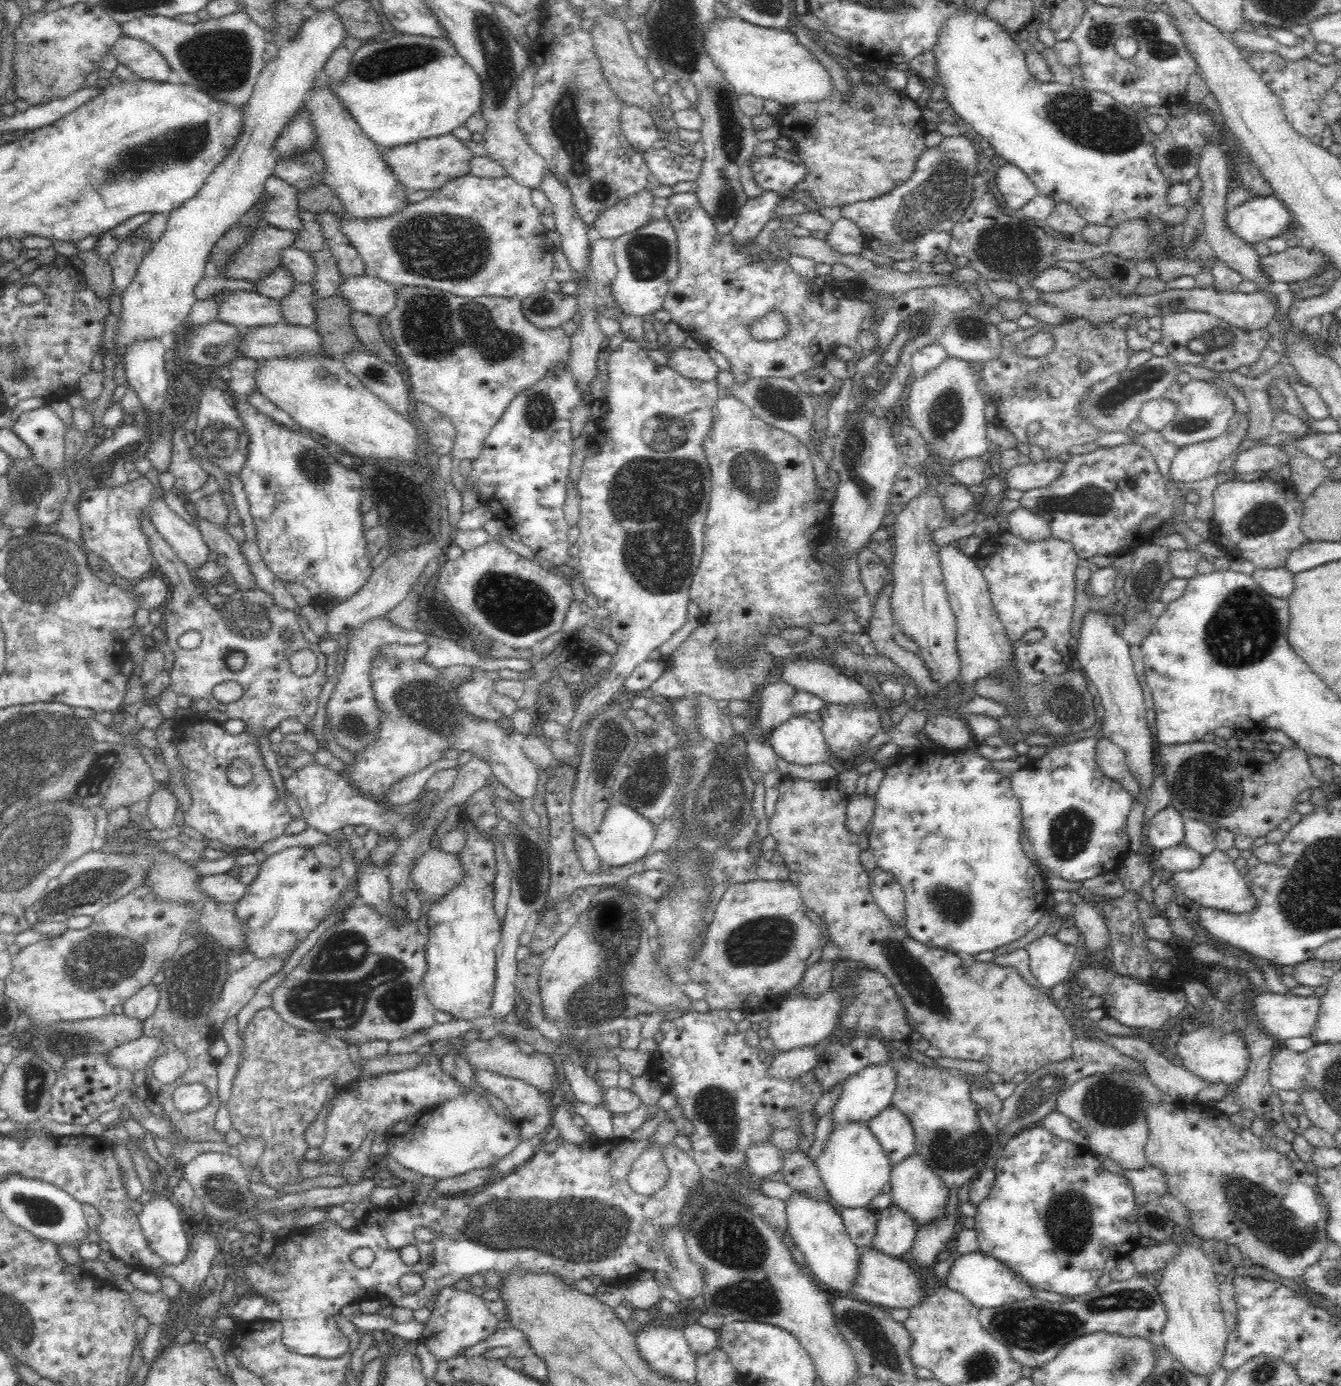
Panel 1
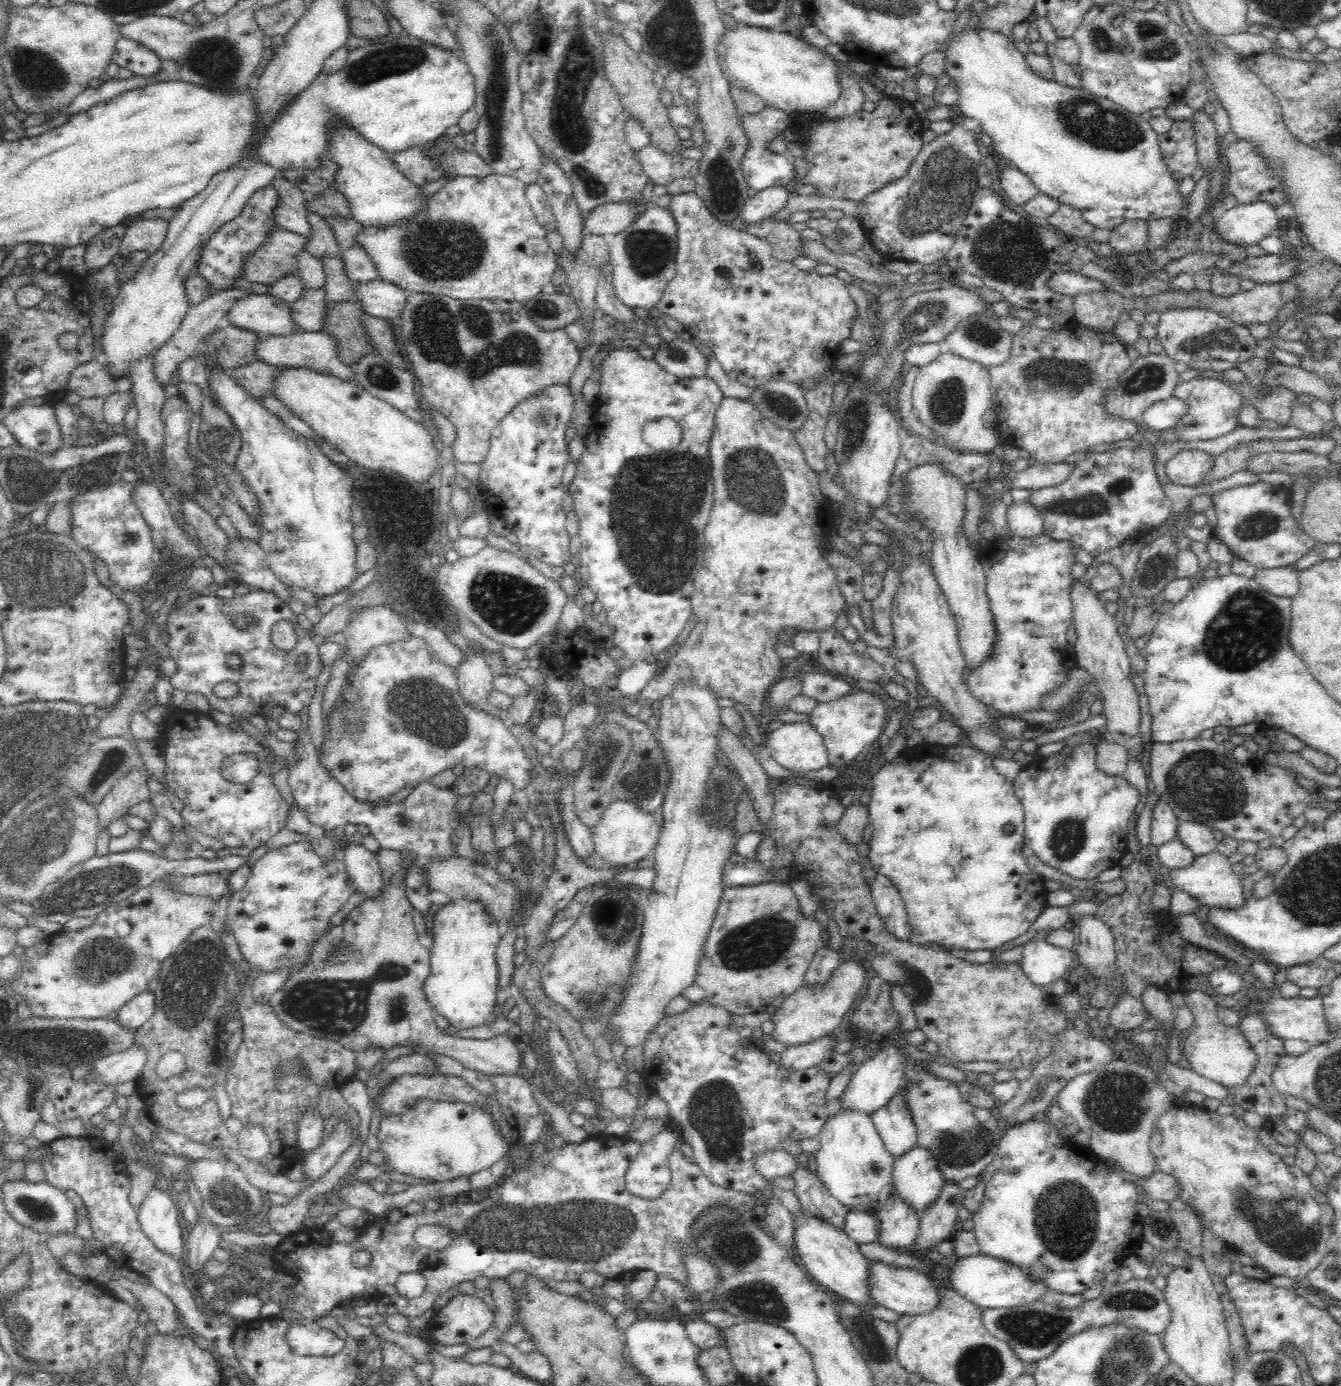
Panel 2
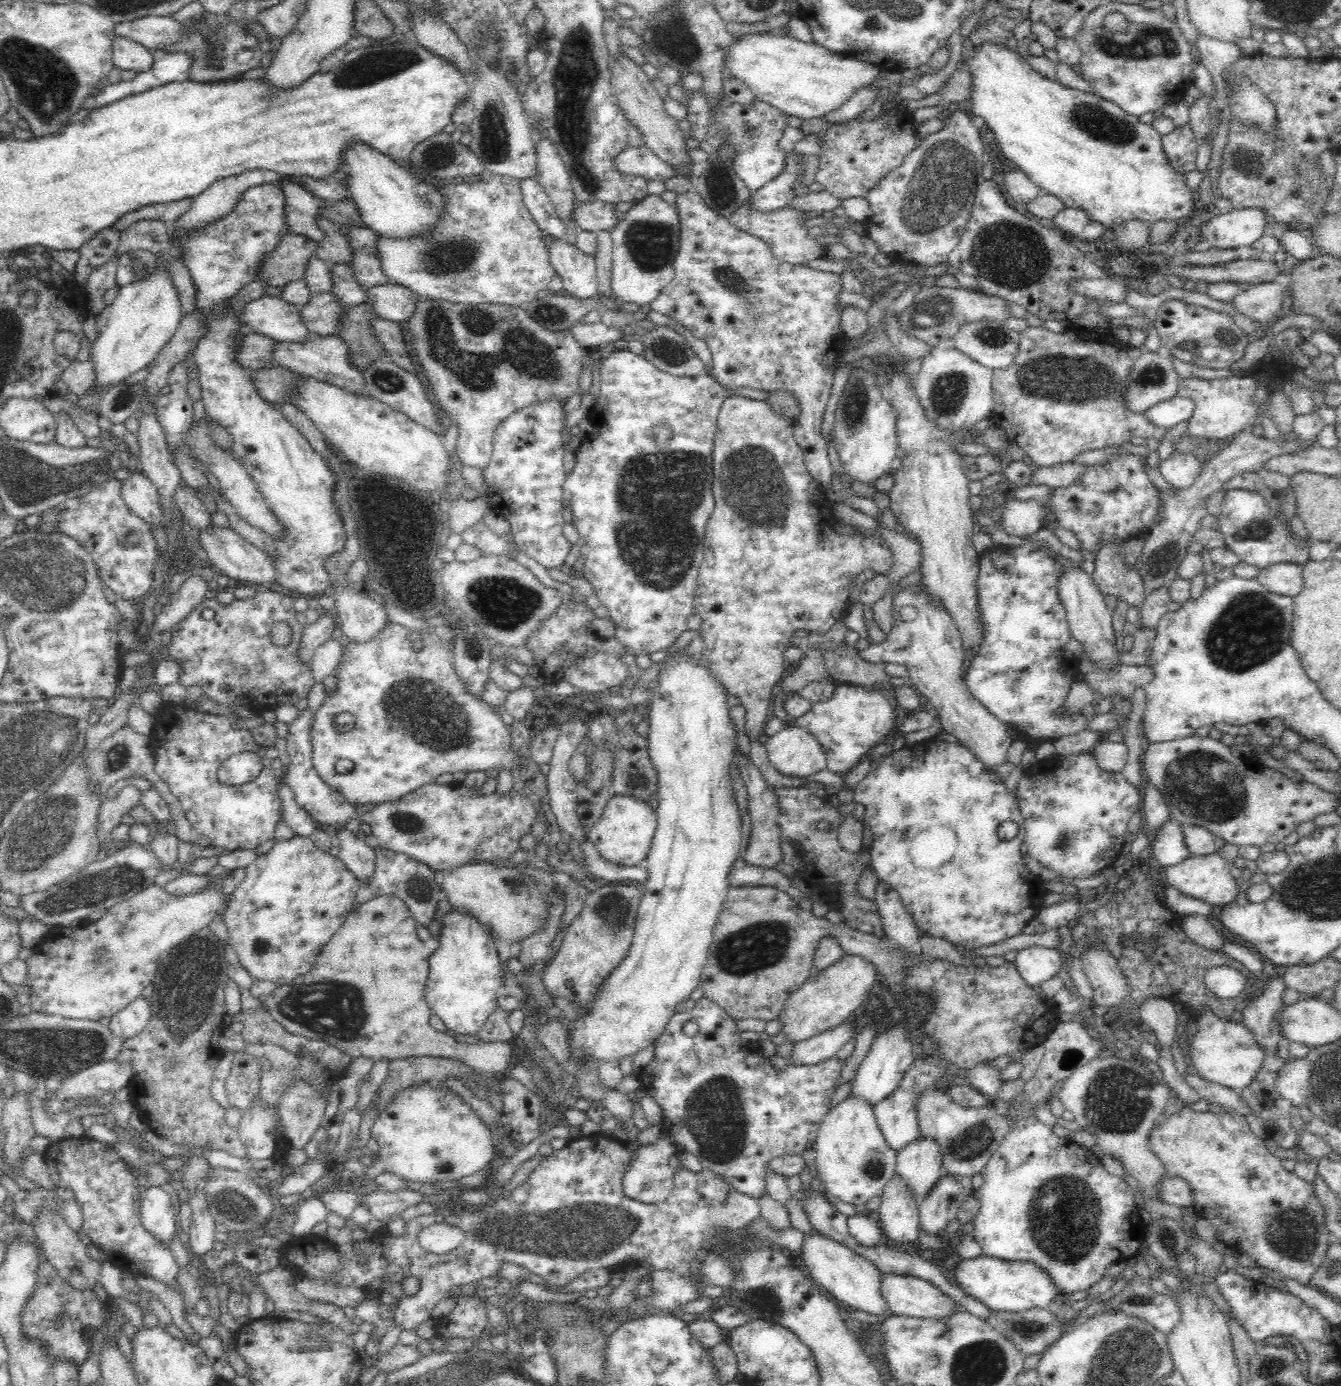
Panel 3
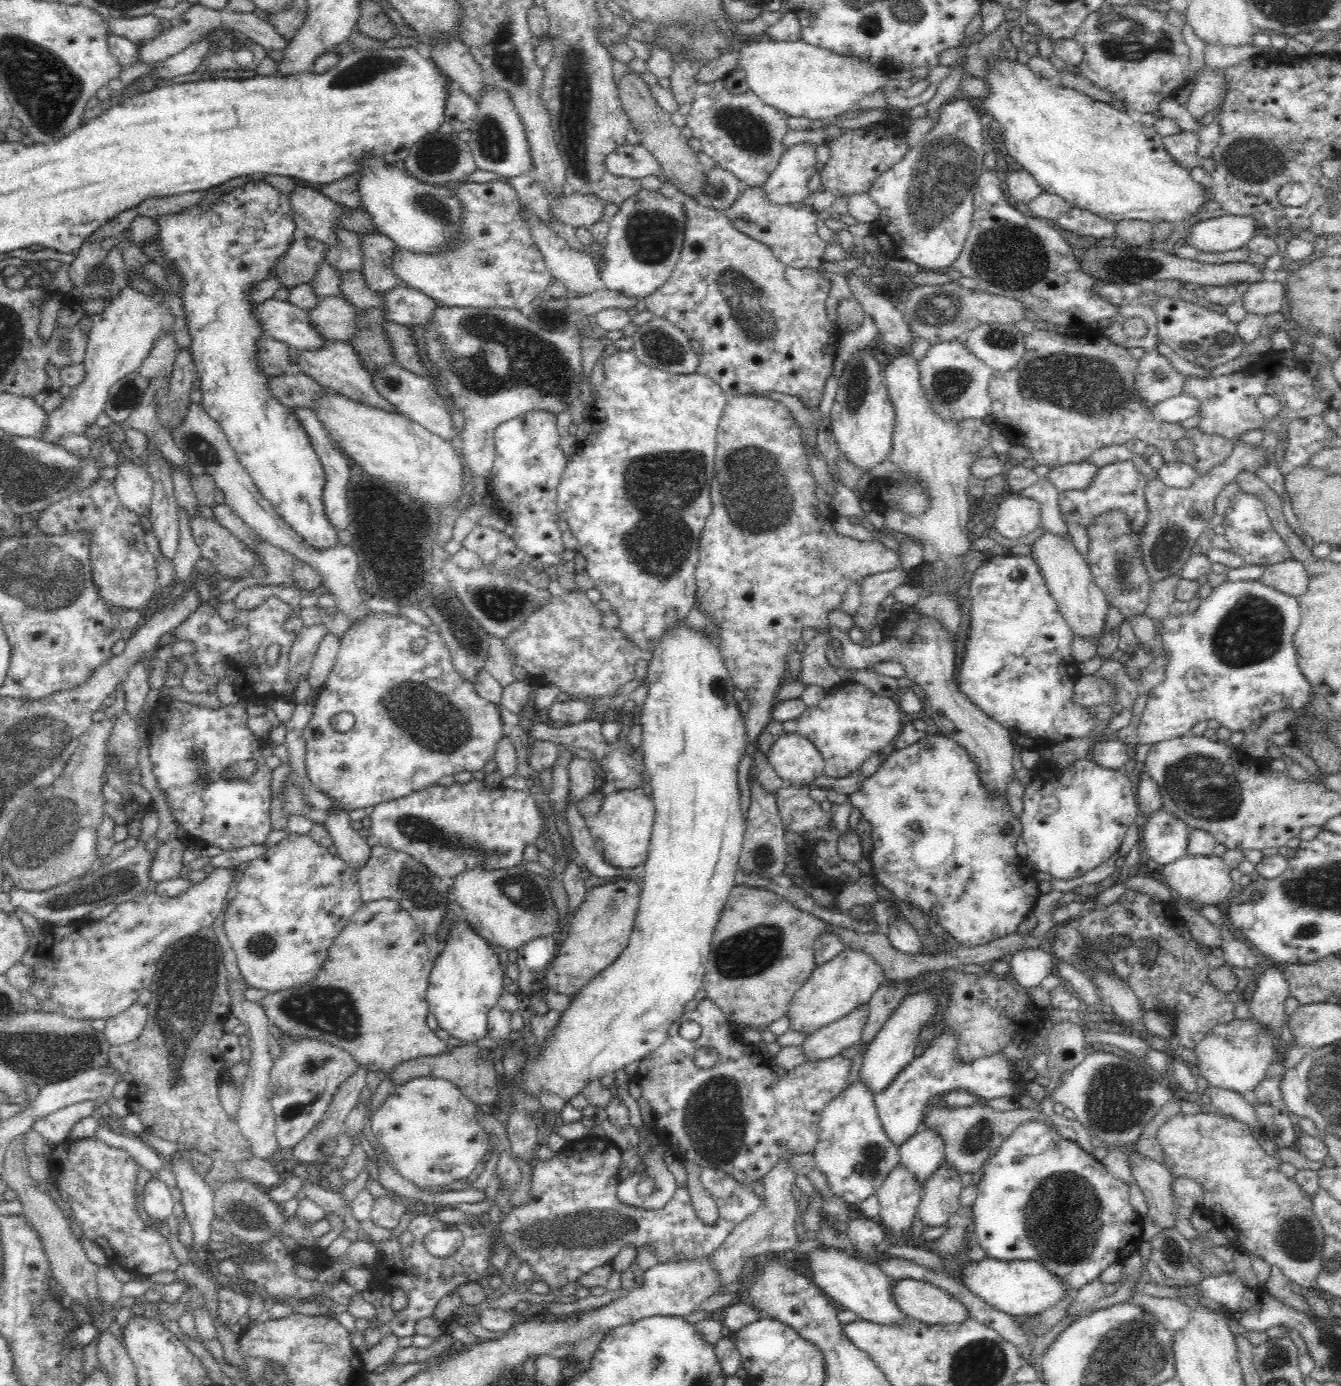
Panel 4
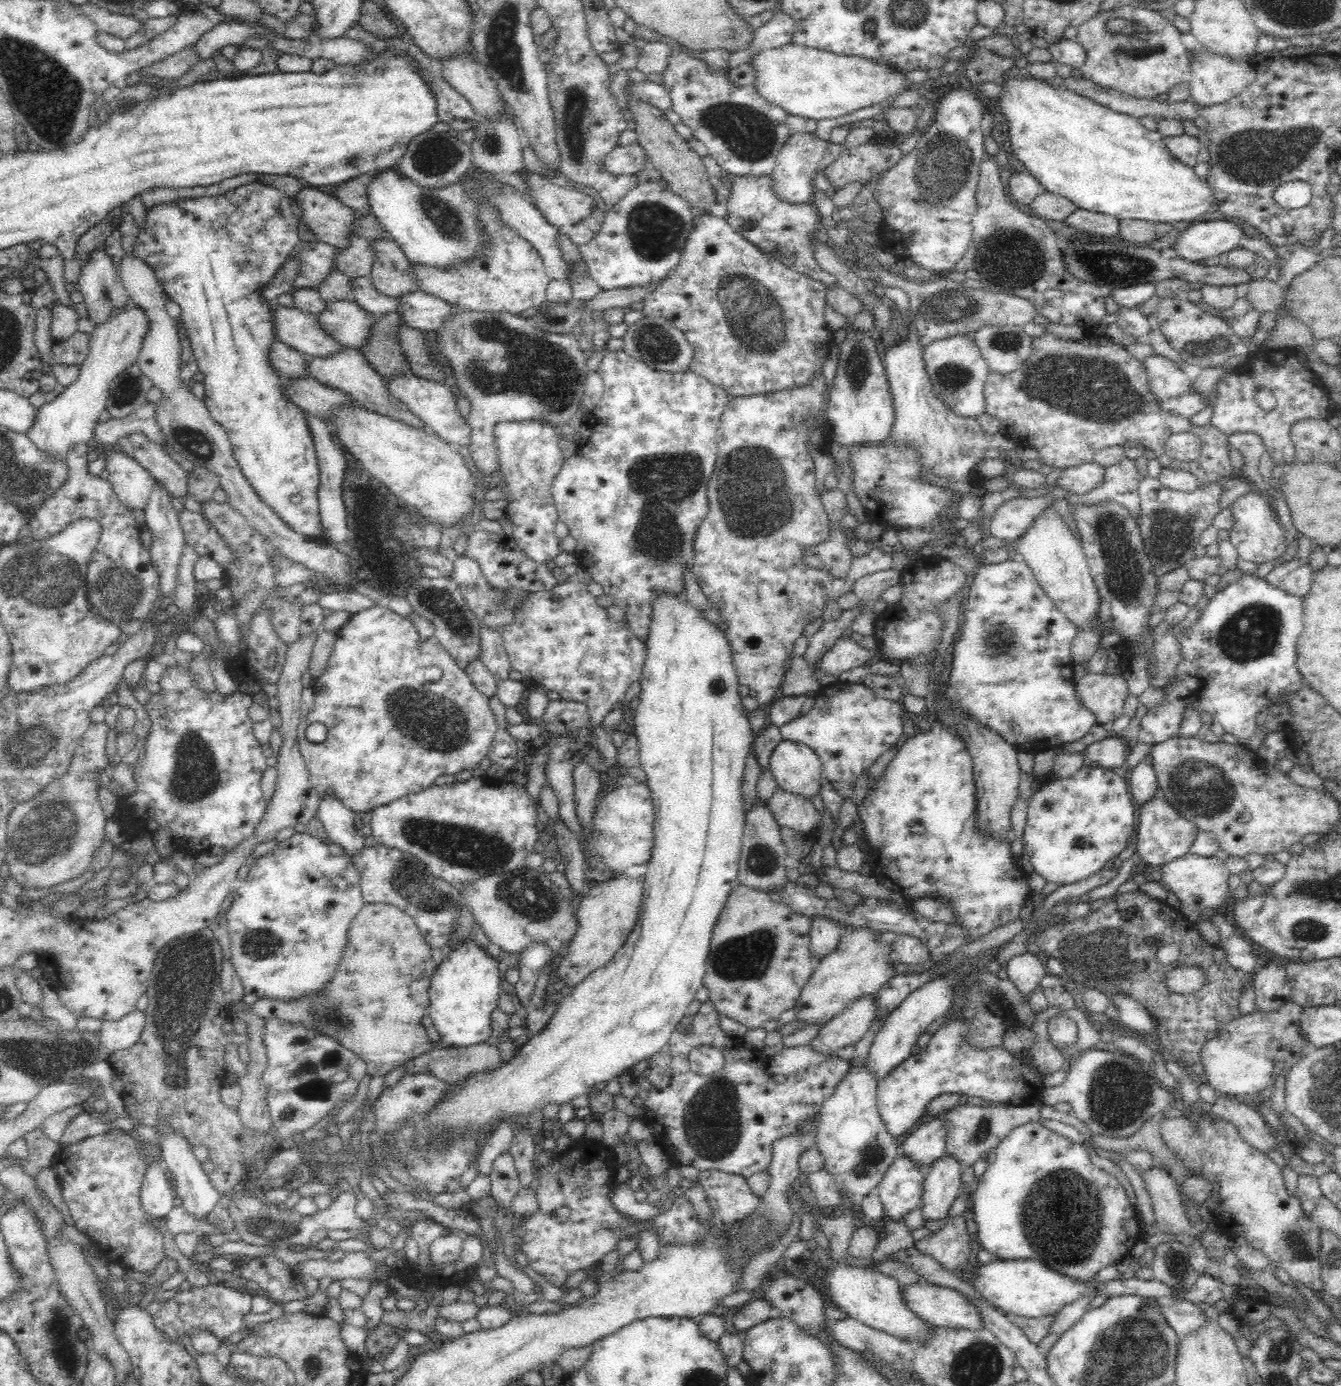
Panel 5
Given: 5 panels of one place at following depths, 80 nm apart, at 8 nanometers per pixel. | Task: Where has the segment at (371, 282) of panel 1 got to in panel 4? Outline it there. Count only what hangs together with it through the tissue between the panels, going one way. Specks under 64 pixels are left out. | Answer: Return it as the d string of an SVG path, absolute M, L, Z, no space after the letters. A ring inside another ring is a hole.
M394 288L382 294L386 306L383 309L388 321L401 325L427 325L433 312L440 307L430 296L414 288Z

